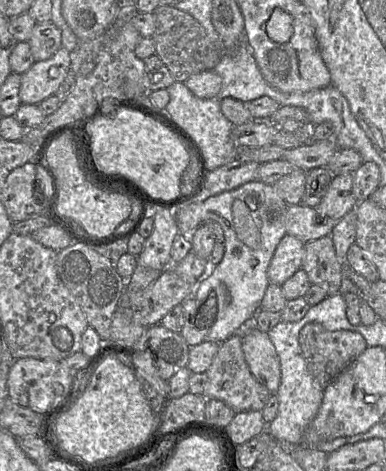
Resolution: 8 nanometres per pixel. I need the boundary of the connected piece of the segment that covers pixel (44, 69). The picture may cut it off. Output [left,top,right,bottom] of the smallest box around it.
[19,47,71,104]

